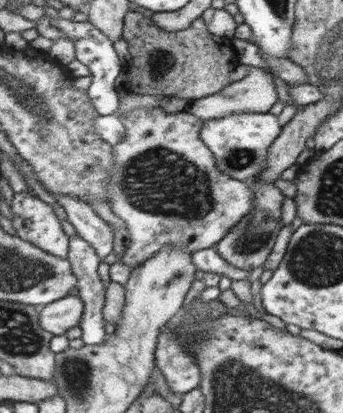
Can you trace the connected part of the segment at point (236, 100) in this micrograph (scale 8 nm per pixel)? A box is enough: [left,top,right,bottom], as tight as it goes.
[186,66,280,122]

